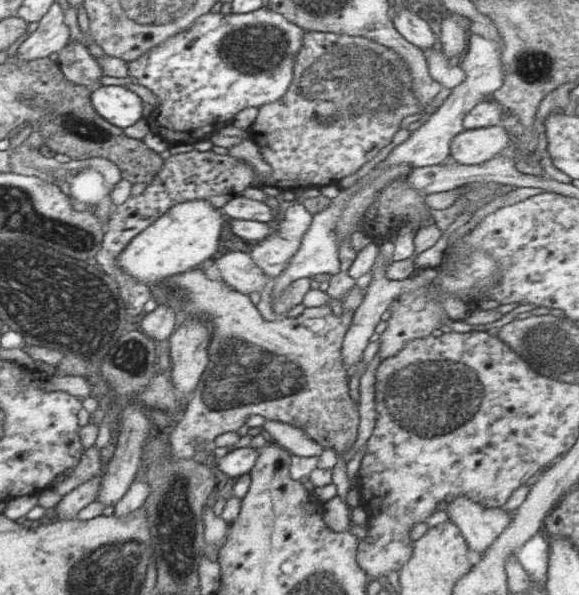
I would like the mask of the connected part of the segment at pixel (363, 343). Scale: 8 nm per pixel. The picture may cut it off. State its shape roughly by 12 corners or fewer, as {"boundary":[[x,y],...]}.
{"boundary":[[376,256],[372,280],[342,337],[347,370],[363,352],[403,293],[431,283],[437,268],[403,280],[386,278],[385,256]]}

